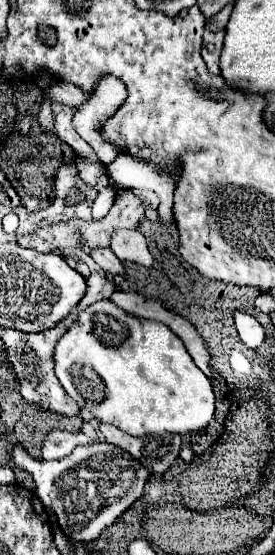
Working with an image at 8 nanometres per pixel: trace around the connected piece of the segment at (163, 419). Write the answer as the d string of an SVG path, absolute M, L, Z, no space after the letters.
M108 299L80 311L78 321L58 341L54 361L56 377L80 409L88 409L98 421L110 423L132 437L196 433L214 417L214 393L210 379L196 367L192 355L188 355L188 349L184 347L184 341L164 323L130 315Z

